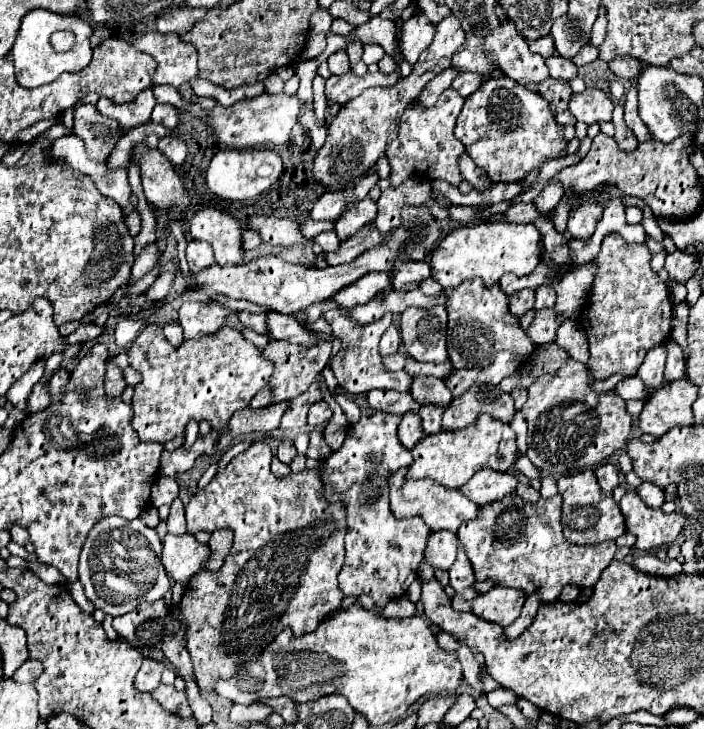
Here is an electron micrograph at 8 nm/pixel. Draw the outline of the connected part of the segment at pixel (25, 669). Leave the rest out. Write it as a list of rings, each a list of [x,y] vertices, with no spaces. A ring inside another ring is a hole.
[[[28,659],[28,661],[24,661],[24,663],[16,669],[16,673],[12,675],[12,679],[18,681],[18,683],[32,683],[40,673],[42,673],[42,663]]]

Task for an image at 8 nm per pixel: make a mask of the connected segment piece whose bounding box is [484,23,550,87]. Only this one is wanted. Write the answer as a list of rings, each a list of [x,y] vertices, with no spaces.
[[[512,23],[500,25],[490,37],[486,37],[484,53],[494,65],[500,65],[504,75],[526,87],[532,83],[538,85],[550,77],[542,55],[528,49],[528,43],[518,35]]]

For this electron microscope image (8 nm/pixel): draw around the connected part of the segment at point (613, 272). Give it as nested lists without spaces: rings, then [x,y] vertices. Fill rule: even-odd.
[[[608,233],[596,255],[596,279],[588,297],[588,307],[580,317],[590,343],[588,369],[594,379],[608,379],[614,373],[636,375],[646,353],[670,335],[672,299],[668,285],[650,269],[646,245],[628,243],[620,233]]]

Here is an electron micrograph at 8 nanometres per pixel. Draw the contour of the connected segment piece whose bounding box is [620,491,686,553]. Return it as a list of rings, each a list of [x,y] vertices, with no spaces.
[[[632,491],[622,497],[620,509],[626,519],[626,531],[636,537],[634,547],[642,553],[670,547],[686,523],[682,513],[666,515],[660,509],[652,509]]]

